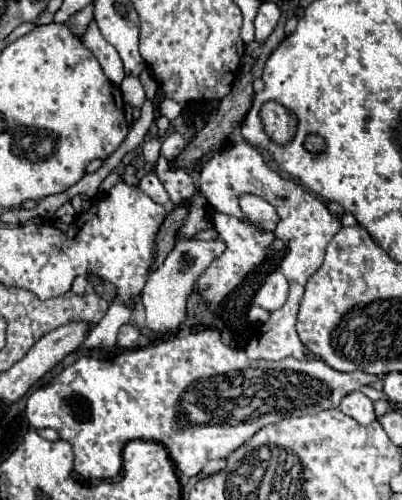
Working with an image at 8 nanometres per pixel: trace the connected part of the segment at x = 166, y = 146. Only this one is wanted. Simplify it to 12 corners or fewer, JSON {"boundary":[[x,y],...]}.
{"boundary":[[179,133],[165,137],[161,155],[173,161],[187,143]]}

